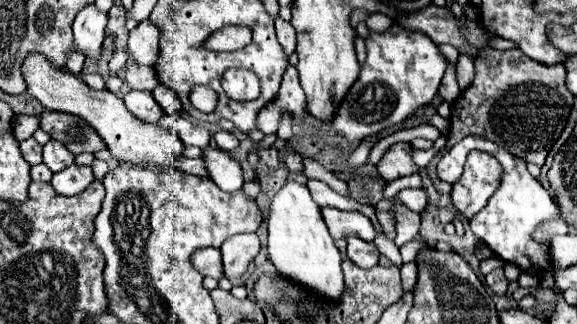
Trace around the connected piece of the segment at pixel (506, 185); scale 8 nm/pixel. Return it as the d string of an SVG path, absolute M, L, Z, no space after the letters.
M465 136L461 142L457 142L453 148L447 150L447 154L439 160L437 164L437 176L450 184L455 183L461 176L467 152L471 150L483 150L489 152L491 156L495 156L499 160L499 164L503 166L503 176L499 182L497 192L489 198L487 205L469 222L473 234L483 240L501 260L515 264L521 272L525 272L525 264L529 264L529 272L539 274L539 272L547 272L553 270L551 266L551 258L549 258L549 246L539 244L533 240L533 232L539 224L543 224L545 220L559 216L557 204L553 202L553 198L549 196L549 192L539 184L539 180L535 180L523 158L513 156L511 152L507 152L505 148L501 148L499 144L483 138L483 136Z

